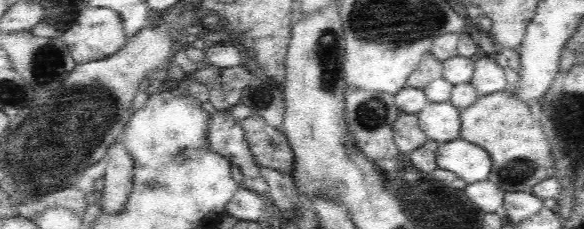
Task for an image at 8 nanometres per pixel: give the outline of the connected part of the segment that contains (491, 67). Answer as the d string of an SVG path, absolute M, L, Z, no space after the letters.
M493 56L480 57L474 63L470 83L480 96L507 90L503 68L495 62Z

